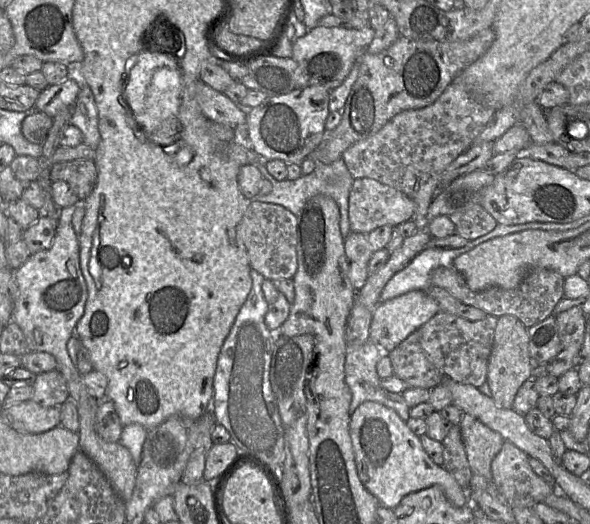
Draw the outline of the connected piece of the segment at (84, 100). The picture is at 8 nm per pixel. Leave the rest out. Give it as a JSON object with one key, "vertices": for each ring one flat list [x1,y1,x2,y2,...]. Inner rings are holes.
{"vertices":[[82,85,77,99,72,106,69,123,76,126,83,134,84,143,96,149,101,141,98,127,98,110,94,95,87,85]]}

